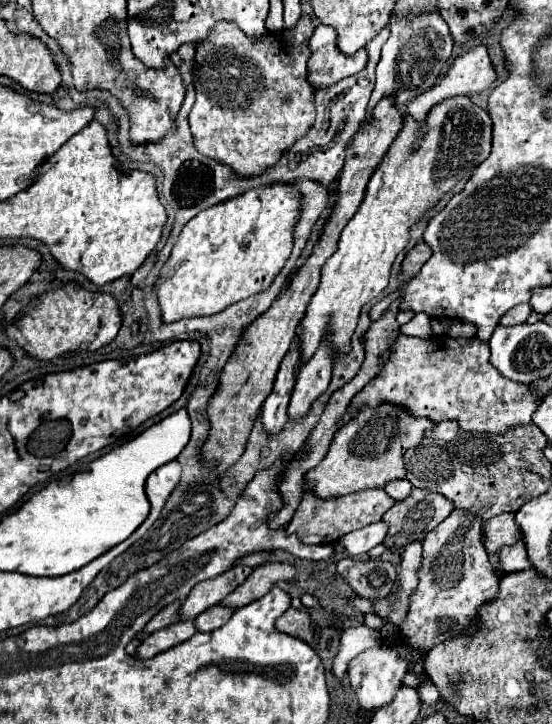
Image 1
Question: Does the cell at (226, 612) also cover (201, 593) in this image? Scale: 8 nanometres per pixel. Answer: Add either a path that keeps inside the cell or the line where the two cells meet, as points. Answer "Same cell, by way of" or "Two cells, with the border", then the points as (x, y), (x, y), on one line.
Two cells, with the border (194, 620), (195, 617), (199, 615), (199, 613), (203, 613), (203, 611), (206, 611), (207, 609), (214, 607), (215, 605), (221, 604)

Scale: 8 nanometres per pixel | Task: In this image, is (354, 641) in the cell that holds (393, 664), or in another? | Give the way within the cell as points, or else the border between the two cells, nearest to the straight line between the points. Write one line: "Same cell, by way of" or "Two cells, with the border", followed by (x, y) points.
Two cells, with the border (346, 679), (349, 663), (355, 657), (358, 657), (359, 653), (367, 649), (377, 648), (382, 642)

